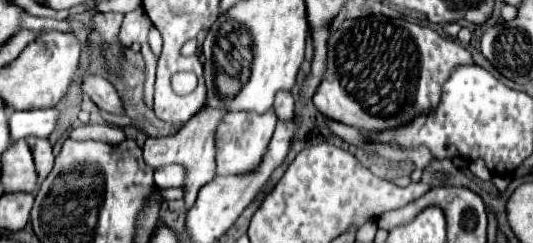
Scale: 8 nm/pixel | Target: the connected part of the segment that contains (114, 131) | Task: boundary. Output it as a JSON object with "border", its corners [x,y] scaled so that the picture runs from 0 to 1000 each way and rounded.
{"border":[[[152,514],[129,547],[137,572],[178,572],[193,588],[227,588],[235,580],[235,547],[227,523],[212,514]]]}

